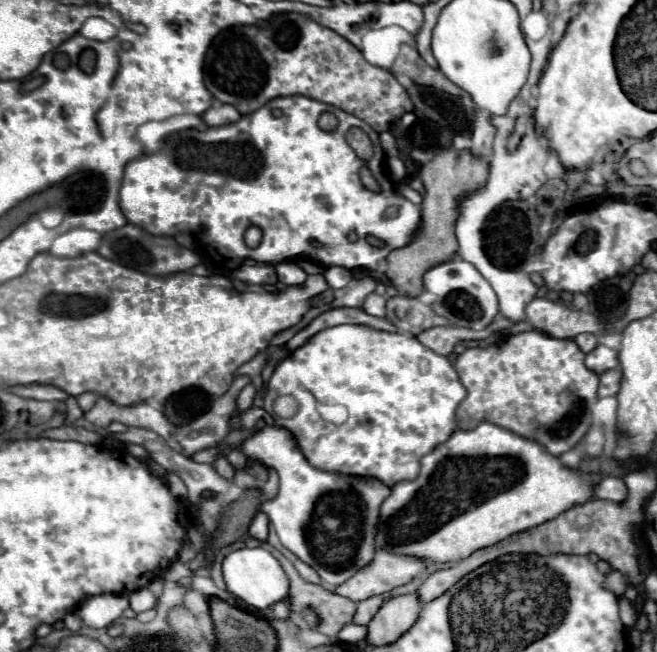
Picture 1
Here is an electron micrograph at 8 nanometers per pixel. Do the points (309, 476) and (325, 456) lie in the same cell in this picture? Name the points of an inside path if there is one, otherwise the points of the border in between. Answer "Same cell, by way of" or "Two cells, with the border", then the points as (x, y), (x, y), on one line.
Two cells, with the border (279, 427), (286, 427), (291, 431), (303, 455), (313, 467), (321, 469), (321, 471), (328, 471), (329, 473), (339, 472), (343, 475), (375, 479)

